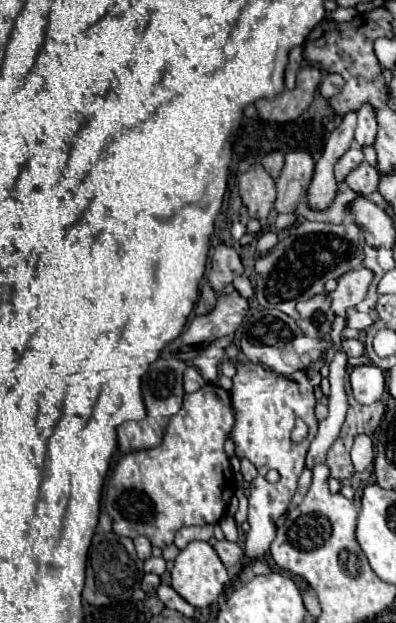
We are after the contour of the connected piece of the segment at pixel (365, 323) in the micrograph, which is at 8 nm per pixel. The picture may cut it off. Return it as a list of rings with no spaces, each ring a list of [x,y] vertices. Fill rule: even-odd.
[[[357,310],[351,312],[349,318],[347,318],[347,326],[349,326],[349,328],[355,328],[355,330],[367,330],[373,322],[375,322],[375,320],[373,320],[369,314],[357,312]]]

